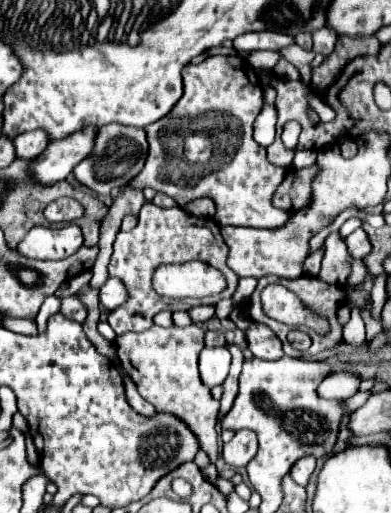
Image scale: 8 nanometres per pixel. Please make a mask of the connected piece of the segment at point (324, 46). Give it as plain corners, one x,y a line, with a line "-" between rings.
326,27
314,31
314,53
320,51
322,55
330,55
334,51
334,43
336,43
336,35

